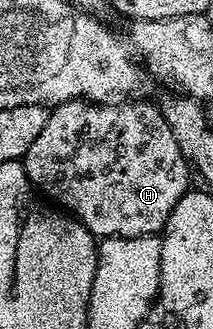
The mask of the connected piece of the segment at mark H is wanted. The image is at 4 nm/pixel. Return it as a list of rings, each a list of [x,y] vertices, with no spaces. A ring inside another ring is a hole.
[[[71,99],[69,103],[56,103],[48,112],[42,133],[23,157],[24,171],[33,188],[40,193],[45,191],[53,204],[71,213],[97,237],[133,239],[160,235],[174,205],[190,190],[188,162],[182,157],[178,141],[174,141],[174,133],[170,133],[170,125],[166,125],[155,102],[142,102]]]

